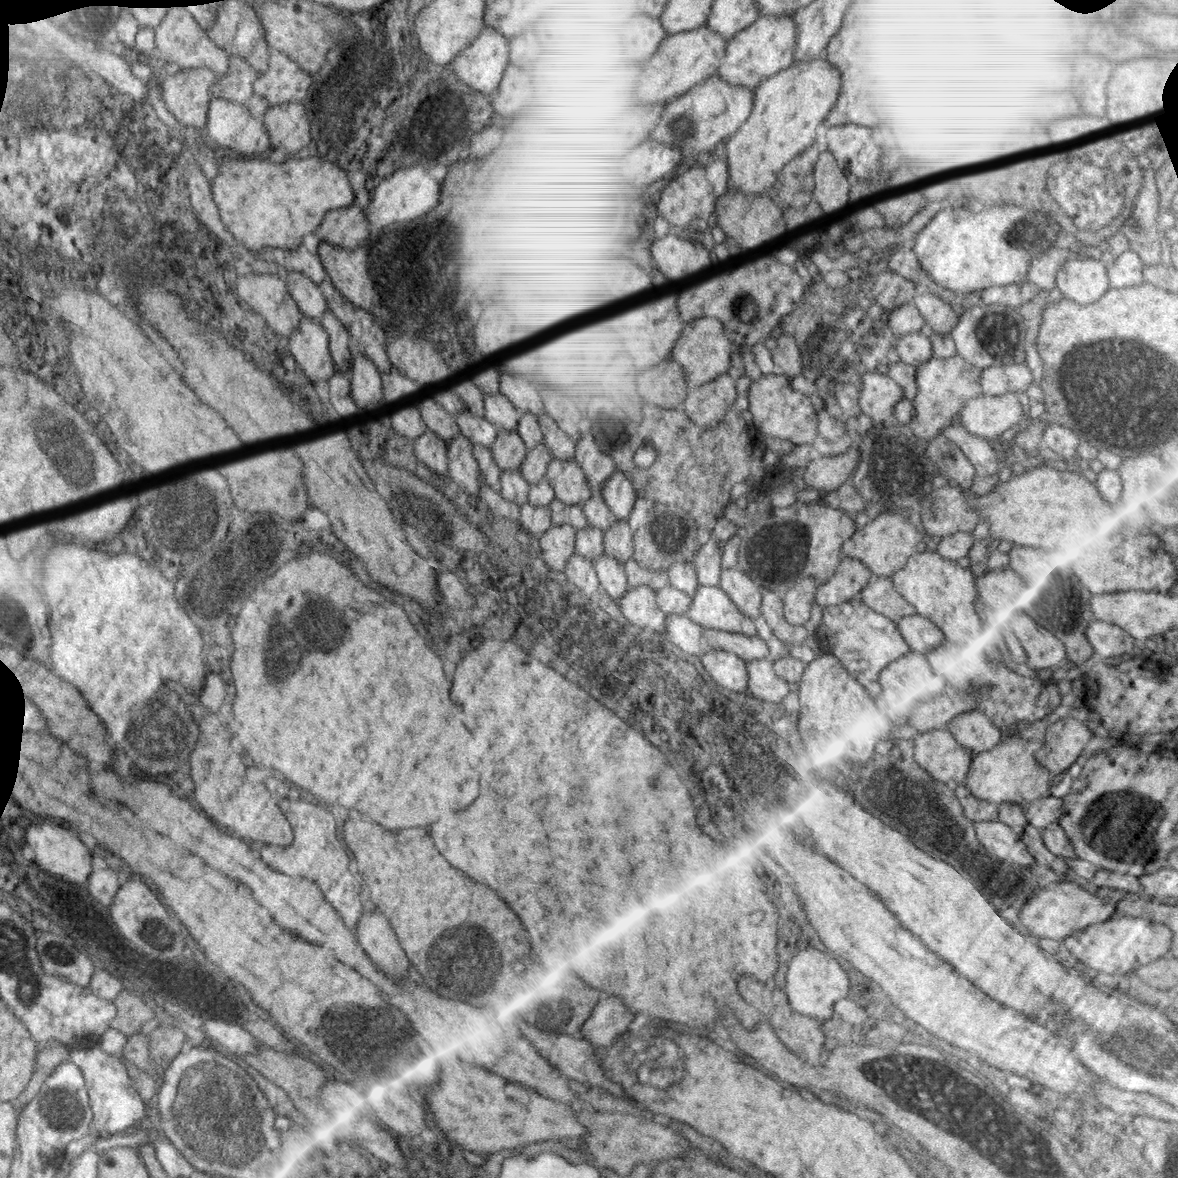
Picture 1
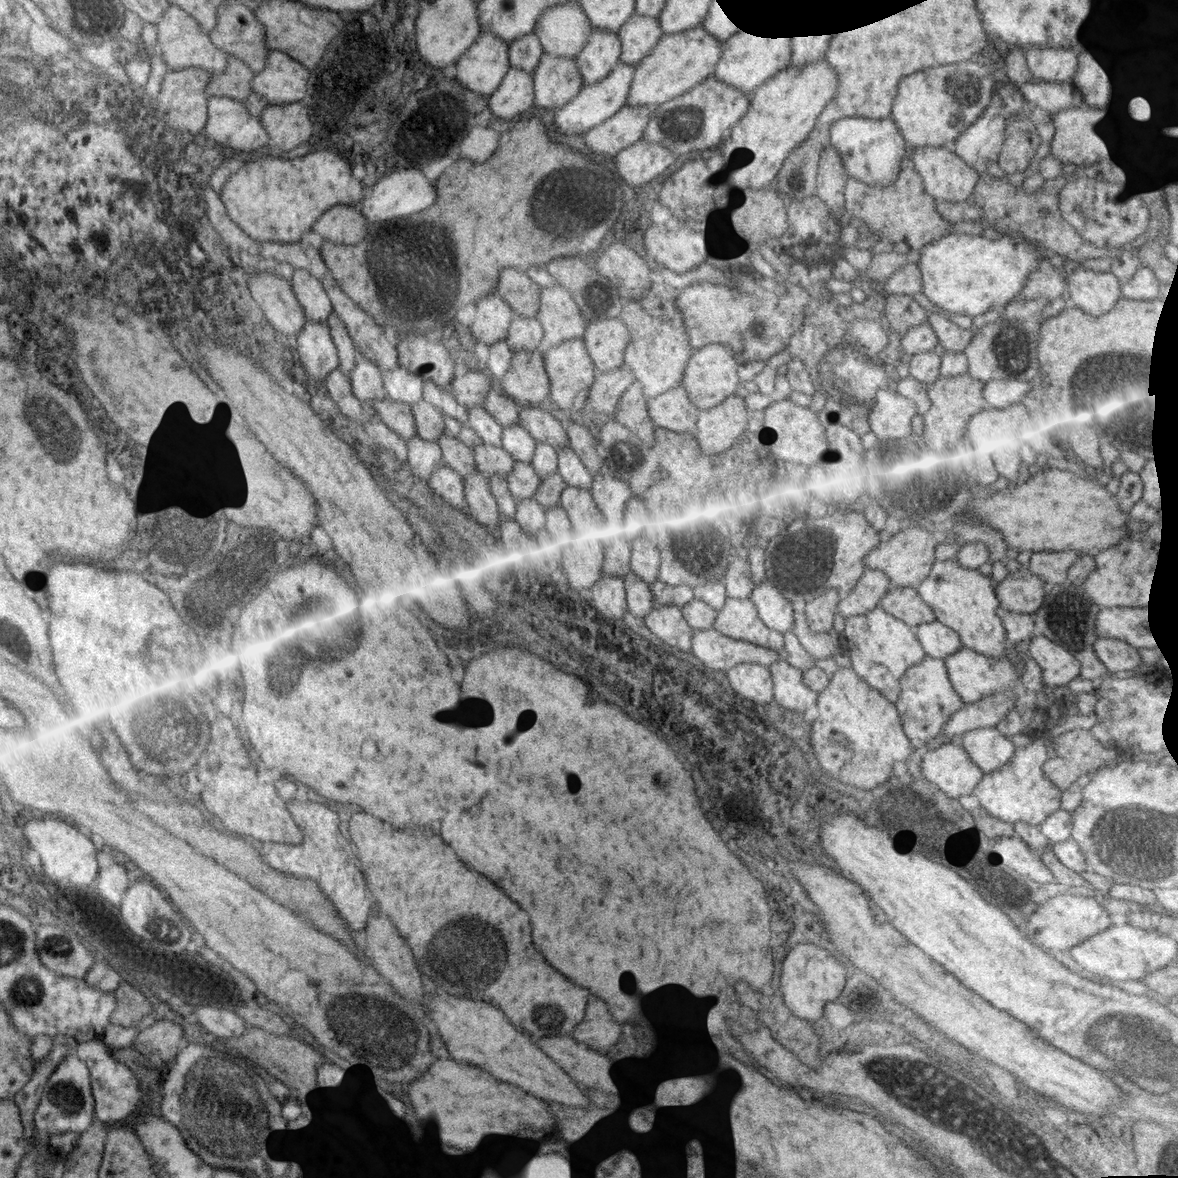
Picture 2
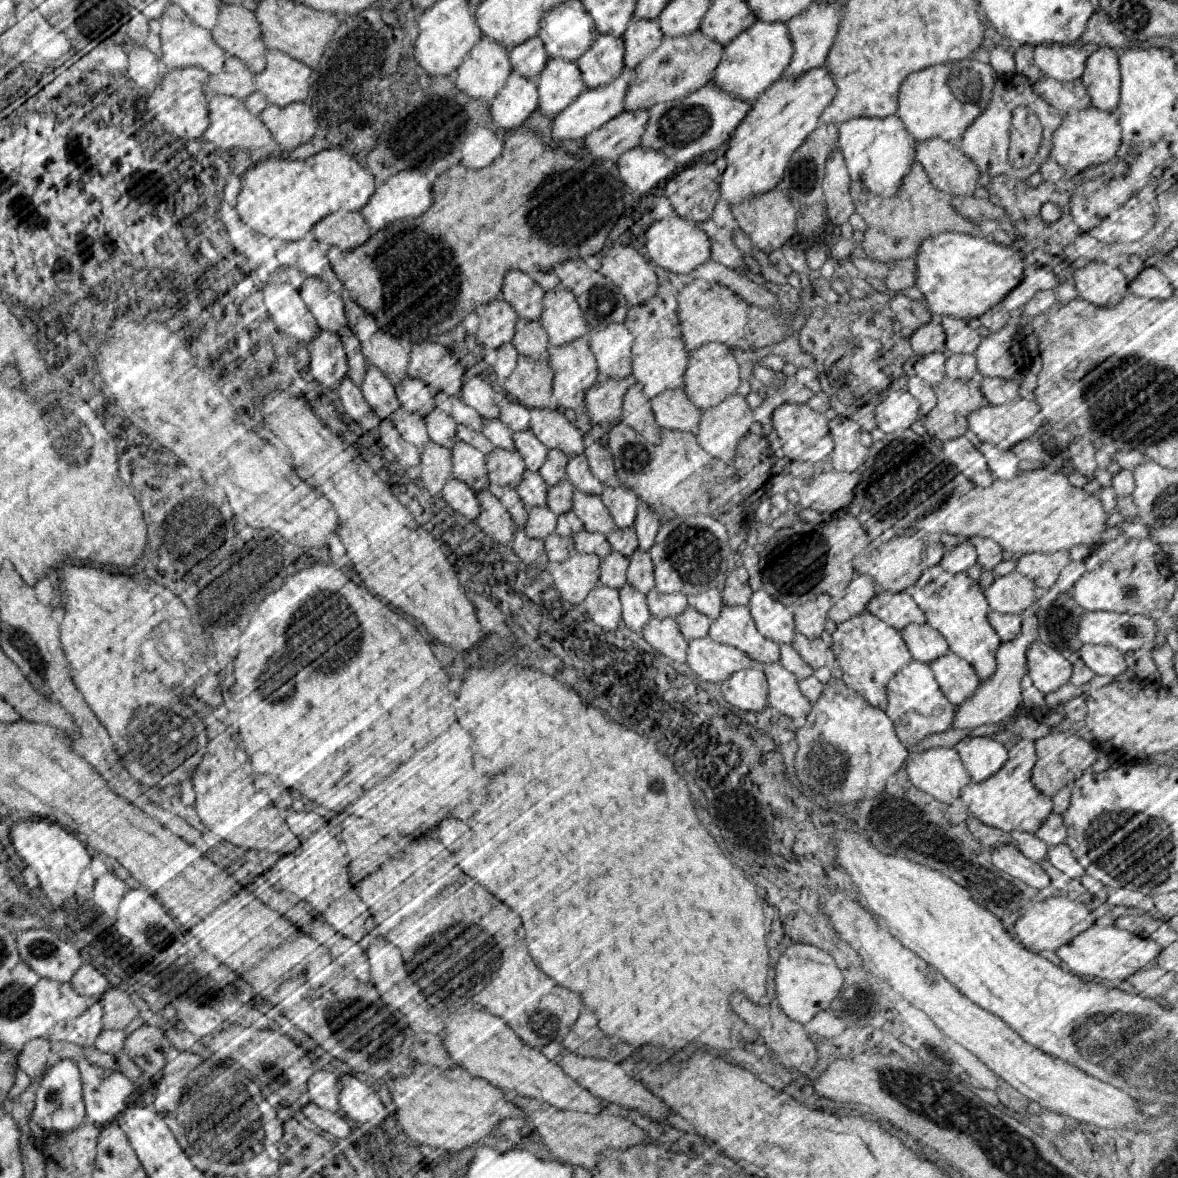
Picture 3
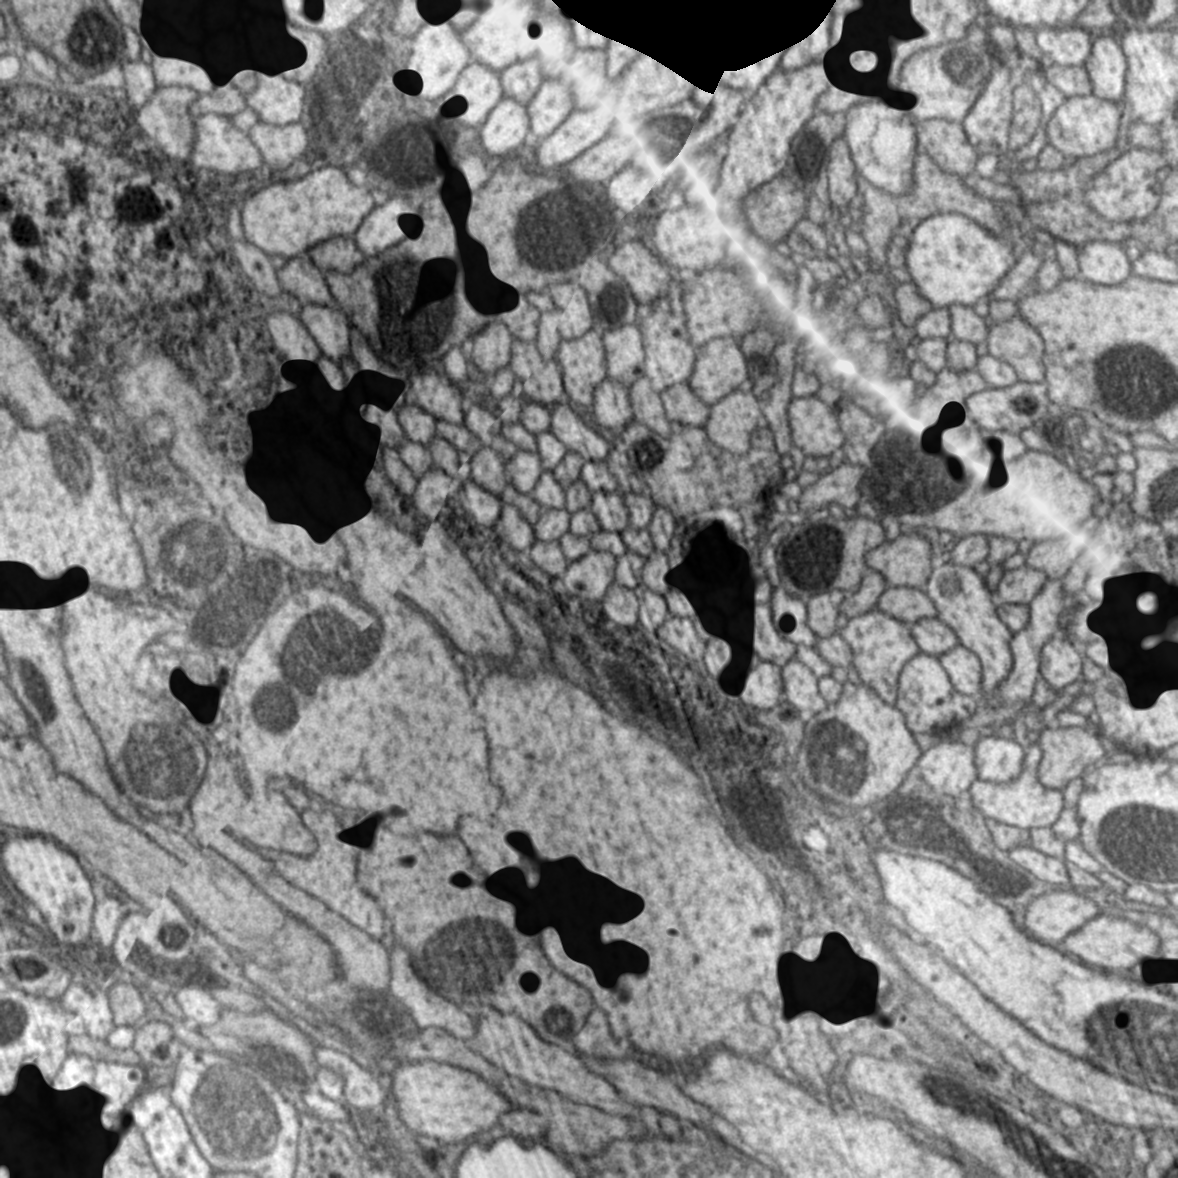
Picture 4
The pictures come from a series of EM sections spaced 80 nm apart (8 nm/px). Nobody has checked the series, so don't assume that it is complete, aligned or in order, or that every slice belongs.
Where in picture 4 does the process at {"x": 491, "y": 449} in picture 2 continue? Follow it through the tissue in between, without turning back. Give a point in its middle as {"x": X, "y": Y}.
{"x": 522, "y": 470}

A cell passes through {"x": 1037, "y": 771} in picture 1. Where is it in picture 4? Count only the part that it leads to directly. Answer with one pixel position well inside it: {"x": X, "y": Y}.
{"x": 1024, "y": 804}

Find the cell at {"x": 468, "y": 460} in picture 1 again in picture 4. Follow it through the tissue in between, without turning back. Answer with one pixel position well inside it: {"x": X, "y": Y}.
{"x": 515, "y": 531}

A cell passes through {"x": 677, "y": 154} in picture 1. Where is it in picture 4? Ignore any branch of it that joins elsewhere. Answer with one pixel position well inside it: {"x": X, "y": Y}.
{"x": 634, "y": 193}

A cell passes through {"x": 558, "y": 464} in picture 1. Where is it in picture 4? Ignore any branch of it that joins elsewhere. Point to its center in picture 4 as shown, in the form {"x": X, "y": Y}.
{"x": 610, "y": 511}

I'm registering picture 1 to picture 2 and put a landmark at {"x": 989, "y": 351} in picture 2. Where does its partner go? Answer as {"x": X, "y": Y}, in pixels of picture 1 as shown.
{"x": 978, "y": 338}

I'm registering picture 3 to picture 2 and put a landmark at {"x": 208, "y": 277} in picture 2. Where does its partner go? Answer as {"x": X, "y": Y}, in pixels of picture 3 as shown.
{"x": 215, "y": 275}

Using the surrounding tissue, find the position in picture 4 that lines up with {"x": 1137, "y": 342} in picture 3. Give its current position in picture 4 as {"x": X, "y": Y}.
{"x": 1141, "y": 325}

